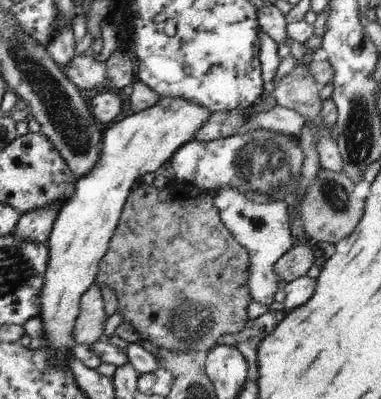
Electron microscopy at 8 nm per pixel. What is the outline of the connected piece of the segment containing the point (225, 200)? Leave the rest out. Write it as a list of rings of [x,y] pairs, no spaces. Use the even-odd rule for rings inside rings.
[[[228,187],[212,196],[213,202],[219,210],[221,221],[232,236],[248,251],[250,264],[247,285],[251,297],[254,301],[262,302],[269,307],[274,302],[274,294],[280,290],[280,284],[282,284],[274,270],[276,261],[296,244],[296,238],[290,233],[291,224],[287,209],[290,202],[276,199],[271,203],[257,203],[240,194],[237,189]]]

